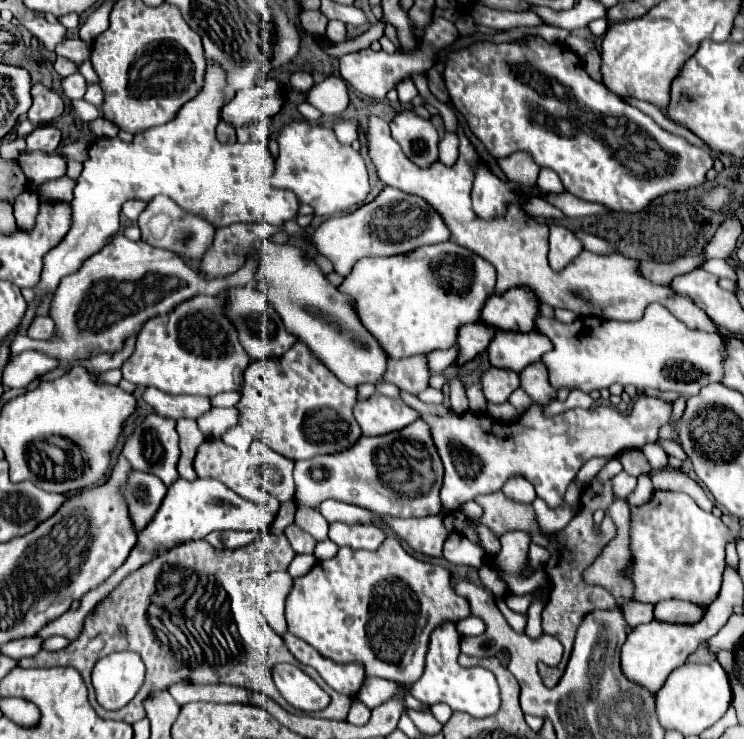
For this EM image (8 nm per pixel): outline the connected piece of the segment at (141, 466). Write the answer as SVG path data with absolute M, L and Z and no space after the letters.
M149 414L137 428L135 432L127 438L123 456L129 460L133 470L139 472L149 472L155 474L159 480L163 480L165 486L171 486L177 478L177 462L179 462L179 436L175 430L175 420L163 418L159 414Z

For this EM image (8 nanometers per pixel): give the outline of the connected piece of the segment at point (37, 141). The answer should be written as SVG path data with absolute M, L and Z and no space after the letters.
M41 124L27 136L27 150L41 150L41 152L55 152L61 142L61 132L53 124Z

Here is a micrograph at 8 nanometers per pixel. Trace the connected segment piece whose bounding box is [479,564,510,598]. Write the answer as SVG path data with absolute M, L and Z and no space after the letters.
M487 564L481 566L479 576L481 576L481 584L483 584L487 590L490 590L496 598L504 598L509 594L508 586L505 586L503 580L497 578L497 574L495 574Z

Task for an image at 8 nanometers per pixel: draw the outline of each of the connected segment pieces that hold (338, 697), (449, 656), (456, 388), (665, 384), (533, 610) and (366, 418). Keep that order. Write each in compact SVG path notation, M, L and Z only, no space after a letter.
M331 690L331 704L327 710L319 712L317 716L319 718L329 718L329 720L345 720L347 718L347 712L349 712L349 706L351 706L351 698L343 696L343 694L337 694Z
M447 622L447 624L439 626L431 634L425 672L423 672L423 676L411 687L409 692L421 702L427 702L427 704L445 702L453 710L467 712L467 714L471 714L475 718L493 716L499 710L499 706L501 706L497 680L495 680L493 672L489 672L485 668L463 668L457 662L457 656L459 656L459 640L461 638L459 638L453 622Z
M451 380L451 410L453 412L465 412L467 410L465 388L459 380Z
M661 304L647 306L643 318L635 322L577 318L571 324L563 324L555 318L537 316L535 330L553 342L553 350L543 354L541 362L555 390L579 388L589 394L611 384L621 384L635 386L637 390L653 388L693 396L699 388L719 382L723 376L721 334L689 330Z
M535 600L527 611L528 618L525 627L525 634L531 636L531 638L541 636L541 620L539 620L539 616L541 616L541 608L544 608L543 602Z
M373 394L367 400L359 400L355 406L355 418L363 430L363 436L383 436L401 430L421 418L403 400Z

